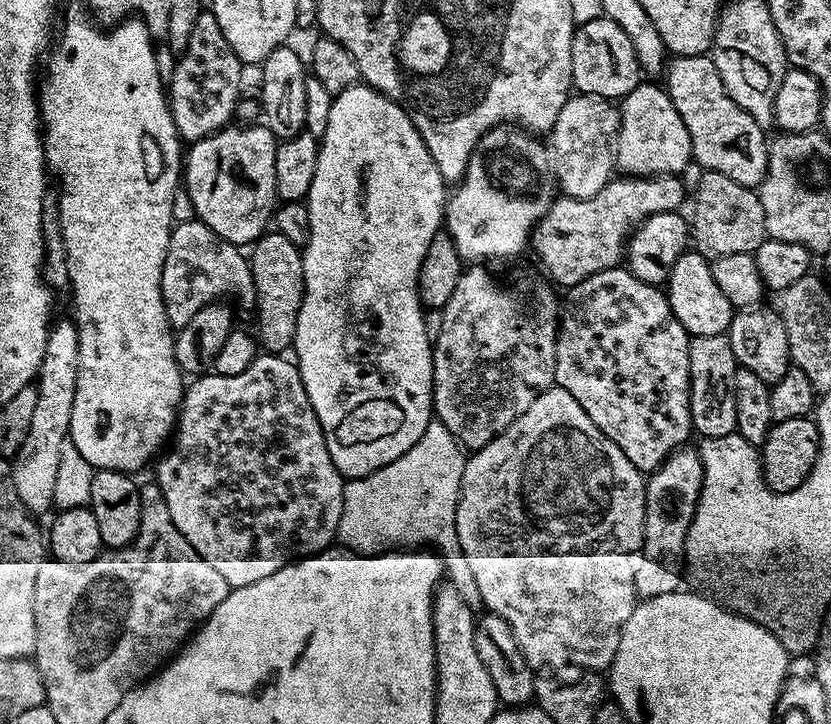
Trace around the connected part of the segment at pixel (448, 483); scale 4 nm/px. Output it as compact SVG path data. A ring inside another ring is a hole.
M433 418L422 438L394 462L369 476L352 478L344 485L342 518L336 535L347 551L365 558L405 546L458 545L456 507L462 486L465 449Z

